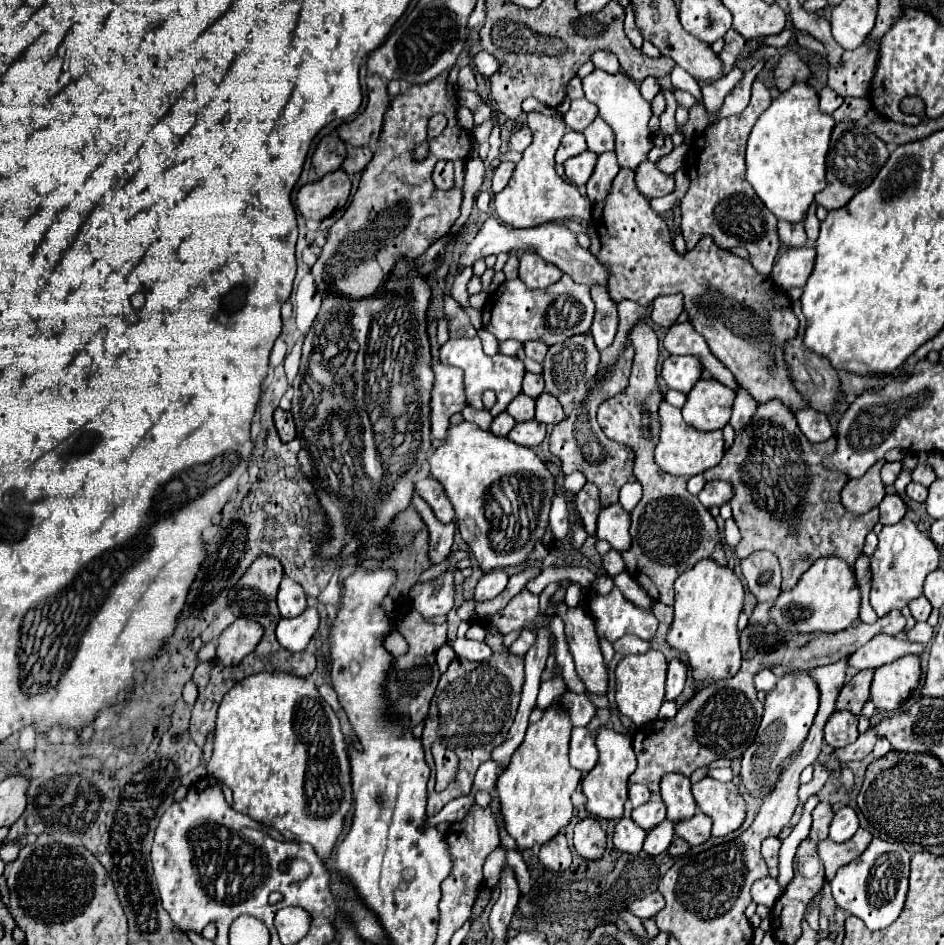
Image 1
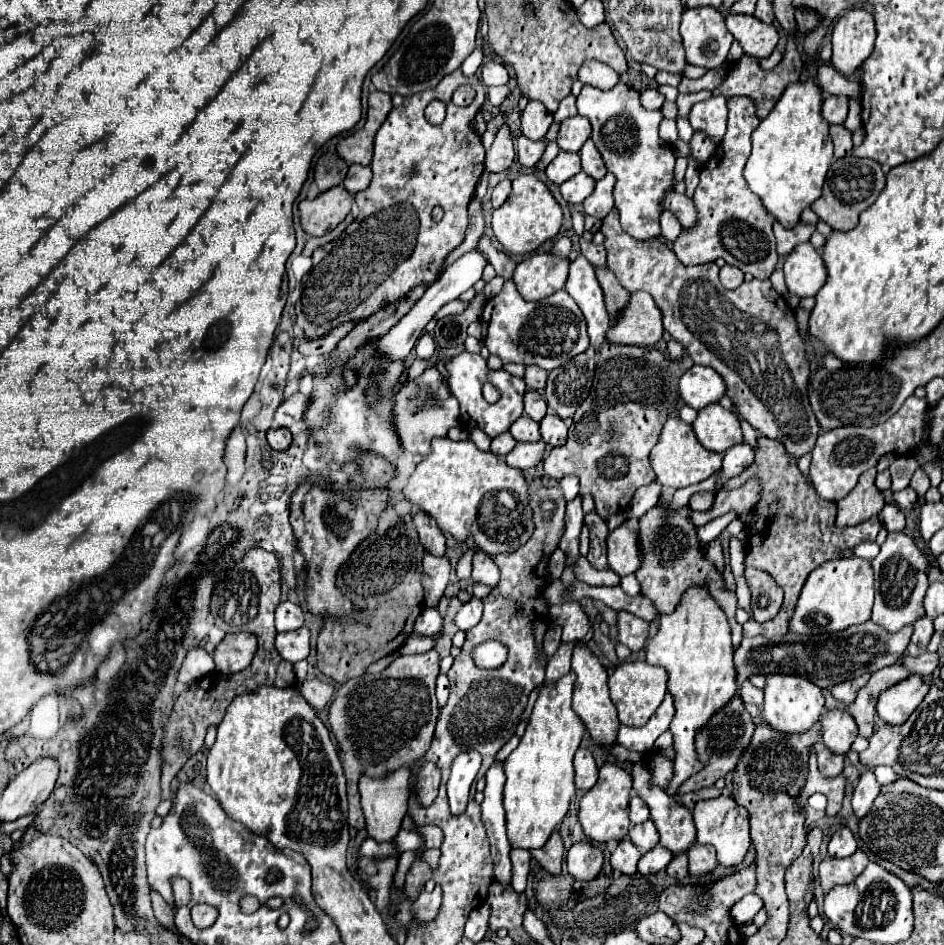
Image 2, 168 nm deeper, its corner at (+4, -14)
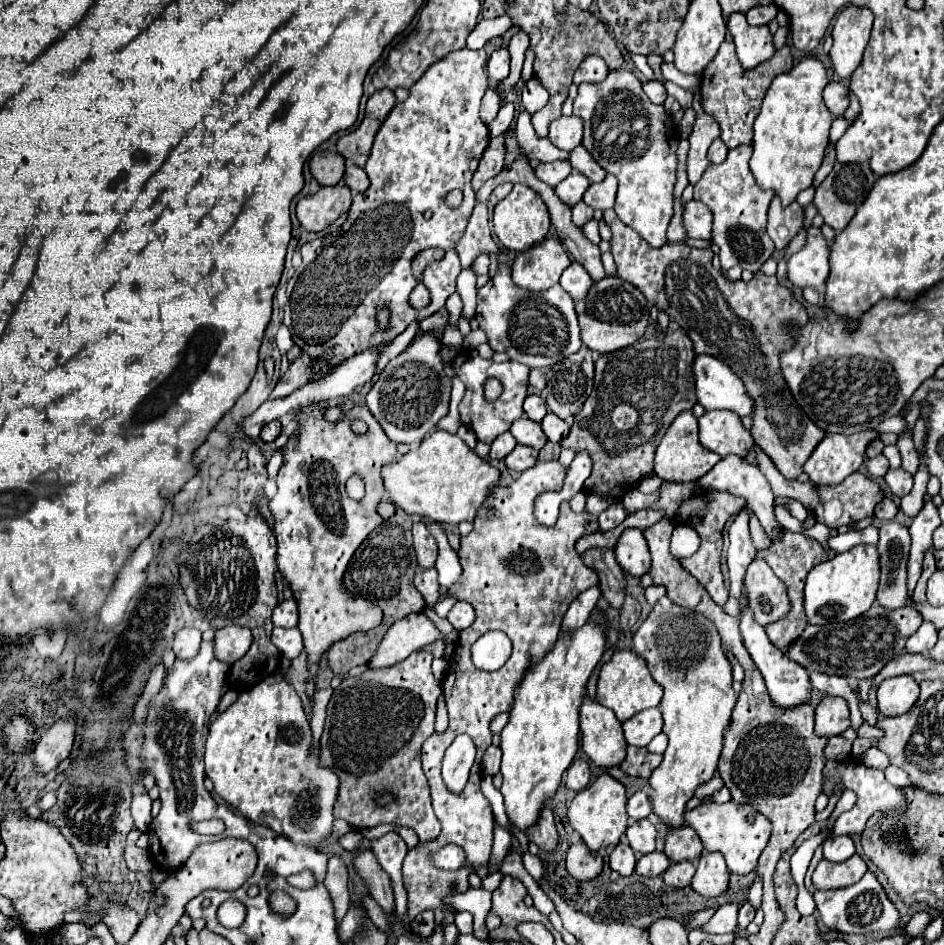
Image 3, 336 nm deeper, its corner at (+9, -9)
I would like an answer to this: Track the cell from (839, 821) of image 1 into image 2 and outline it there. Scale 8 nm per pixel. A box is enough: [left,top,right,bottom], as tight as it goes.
[829,826,857,858]

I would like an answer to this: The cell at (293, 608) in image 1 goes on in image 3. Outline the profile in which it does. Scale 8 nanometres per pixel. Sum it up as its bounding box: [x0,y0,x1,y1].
[272,599,298,627]

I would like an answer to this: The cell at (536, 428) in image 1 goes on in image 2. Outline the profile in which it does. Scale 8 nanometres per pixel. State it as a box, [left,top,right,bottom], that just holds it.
[505,442,545,470]

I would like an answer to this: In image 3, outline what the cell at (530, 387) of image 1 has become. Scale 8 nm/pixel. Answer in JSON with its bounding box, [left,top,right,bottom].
[524,393,548,423]

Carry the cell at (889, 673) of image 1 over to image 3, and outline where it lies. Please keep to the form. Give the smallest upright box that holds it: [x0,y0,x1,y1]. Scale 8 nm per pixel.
[878,675,920,717]

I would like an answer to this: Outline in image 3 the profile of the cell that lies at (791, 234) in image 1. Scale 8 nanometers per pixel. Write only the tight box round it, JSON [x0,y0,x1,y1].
[768,197,804,249]

